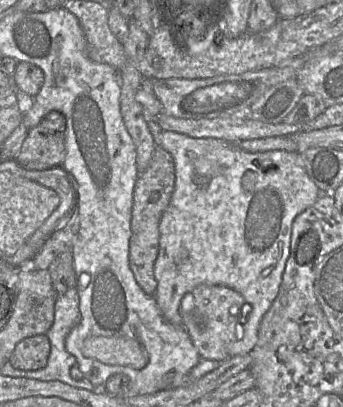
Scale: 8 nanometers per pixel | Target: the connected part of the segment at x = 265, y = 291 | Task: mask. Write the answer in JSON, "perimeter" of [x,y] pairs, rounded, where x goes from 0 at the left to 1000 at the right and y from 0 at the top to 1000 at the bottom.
{"perimeter":[[[472,319],[461,334],[449,337],[449,346],[458,359],[469,359],[501,381],[510,405],[510,462],[499,482],[496,499],[475,521],[464,548],[464,617],[449,646],[449,678],[458,690],[458,708],[449,730],[458,749],[490,791],[516,801],[531,801],[525,744],[531,732],[545,720],[554,720],[569,705],[580,700],[644,700],[691,715],[714,735],[714,742],[726,747],[726,764],[708,799],[708,823],[703,816],[706,796],[694,791],[691,835],[665,848],[662,867],[665,877],[720,870],[738,857],[752,835],[752,808],[764,779],[781,764],[810,722],[831,649],[845,622],[854,543],[866,528],[907,509],[921,496],[930,484],[930,462],[898,432],[869,373],[790,369],[732,376],[703,366],[691,356],[694,351],[673,351],[633,339],[560,339],[528,327],[478,319]]]}

